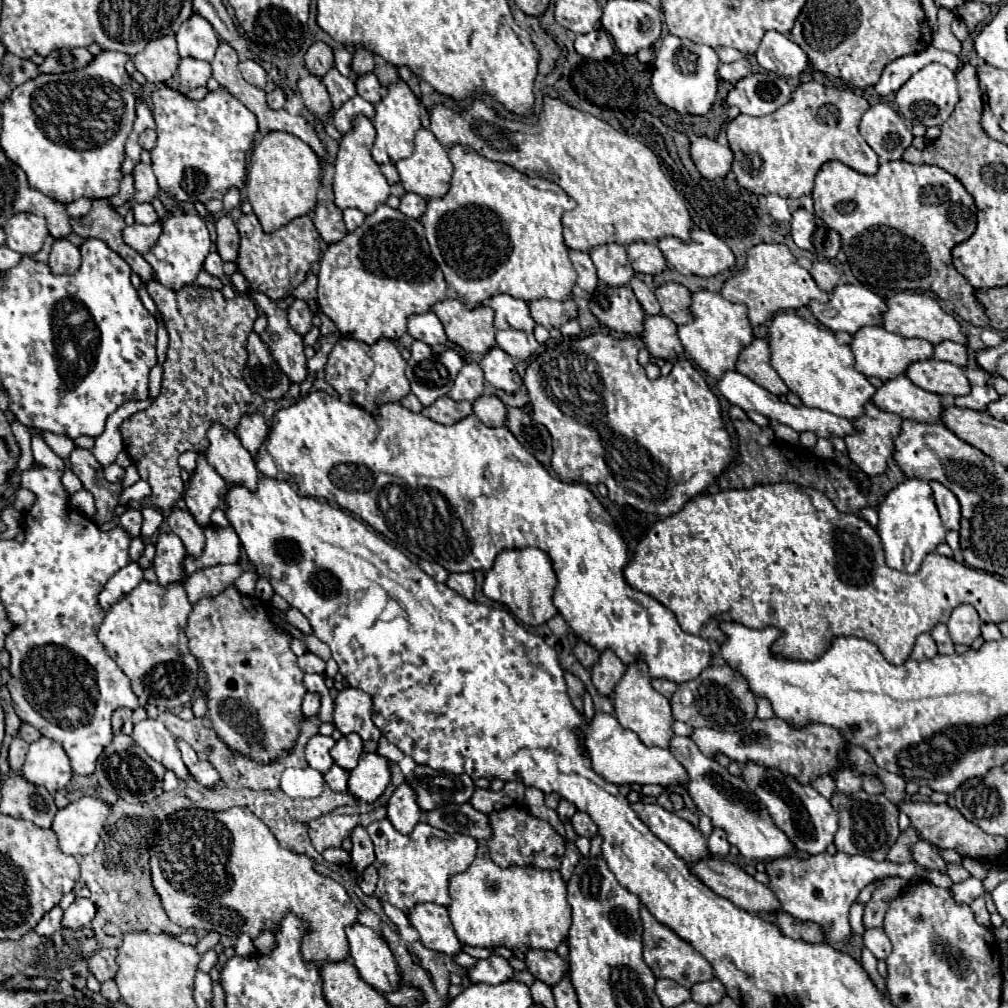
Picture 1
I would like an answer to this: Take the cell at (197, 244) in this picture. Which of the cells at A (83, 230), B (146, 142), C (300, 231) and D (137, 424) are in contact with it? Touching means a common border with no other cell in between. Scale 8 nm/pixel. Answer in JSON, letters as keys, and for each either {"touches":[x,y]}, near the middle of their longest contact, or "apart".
{"A":{"touches":[148,265]},"B":"apart","C":"apart","D":{"touches":[171,288]}}

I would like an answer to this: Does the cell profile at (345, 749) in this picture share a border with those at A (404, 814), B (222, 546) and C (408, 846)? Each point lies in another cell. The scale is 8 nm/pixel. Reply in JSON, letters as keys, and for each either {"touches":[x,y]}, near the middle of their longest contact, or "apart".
{"A":"apart","B":"apart","C":"apart"}

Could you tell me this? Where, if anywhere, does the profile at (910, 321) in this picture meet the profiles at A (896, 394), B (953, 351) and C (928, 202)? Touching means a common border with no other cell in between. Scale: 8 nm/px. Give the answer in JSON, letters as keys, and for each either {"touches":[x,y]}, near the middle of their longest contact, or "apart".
{"A":"apart","B":{"touches":[949,340]},"C":{"touches":[918,291]}}

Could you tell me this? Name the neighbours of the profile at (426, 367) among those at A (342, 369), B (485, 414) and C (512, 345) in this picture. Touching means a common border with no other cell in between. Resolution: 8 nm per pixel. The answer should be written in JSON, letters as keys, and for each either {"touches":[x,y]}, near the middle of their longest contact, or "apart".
{"A":{"touches":[407,377]},"B":"apart","C":"apart"}

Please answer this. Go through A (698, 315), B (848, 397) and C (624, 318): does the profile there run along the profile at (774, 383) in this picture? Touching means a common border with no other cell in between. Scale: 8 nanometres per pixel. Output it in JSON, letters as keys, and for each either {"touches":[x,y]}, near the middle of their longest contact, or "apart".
{"A":{"touches":[739,353]},"B":{"touches":[772,368]},"C":"apart"}

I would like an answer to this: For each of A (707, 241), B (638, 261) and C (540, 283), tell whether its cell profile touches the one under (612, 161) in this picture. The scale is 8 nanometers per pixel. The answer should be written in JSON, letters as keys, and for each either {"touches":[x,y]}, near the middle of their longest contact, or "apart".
{"A":{"touches":[677,236]},"B":{"touches":[640,240]},"C":{"touches":[528,175]}}

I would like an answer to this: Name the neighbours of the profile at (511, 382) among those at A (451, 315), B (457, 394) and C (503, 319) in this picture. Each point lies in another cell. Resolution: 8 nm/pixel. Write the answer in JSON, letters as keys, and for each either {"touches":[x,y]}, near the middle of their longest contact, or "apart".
{"A":{"touches":[485,351]},"B":{"touches":[482,371]},"C":"apart"}

